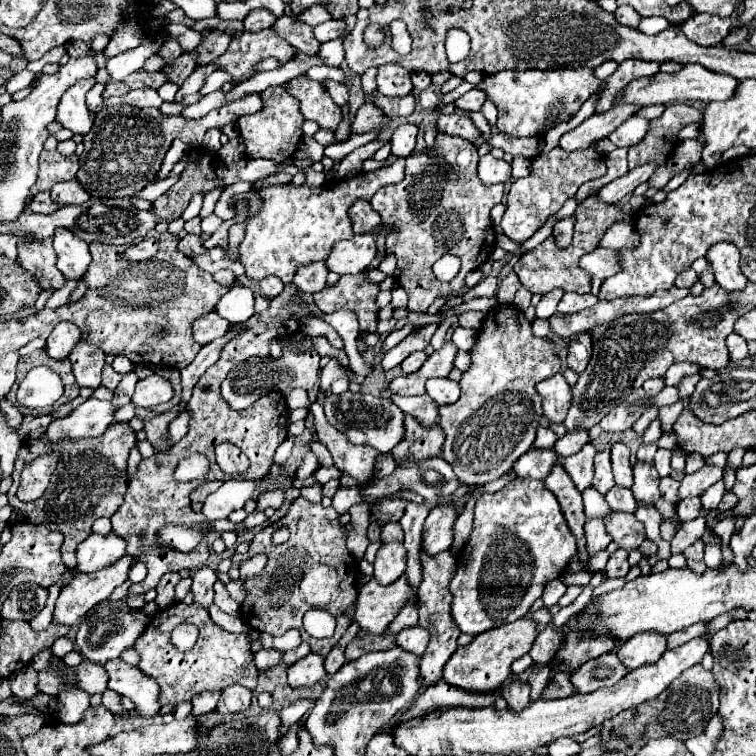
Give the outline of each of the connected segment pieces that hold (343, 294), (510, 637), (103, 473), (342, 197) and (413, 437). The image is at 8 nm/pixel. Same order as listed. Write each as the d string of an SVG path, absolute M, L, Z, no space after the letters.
M341 276L337 284L325 286L321 292L313 294L313 304L329 314L339 308L353 310L359 318L359 326L363 330L375 332L377 328L377 312L375 298L379 294L377 284L369 284L365 276Z
M525 616L521 620L515 620L511 624L481 632L479 636L473 638L471 644L457 648L453 658L445 664L443 670L443 680L465 688L465 690L475 690L475 692L489 692L495 690L497 684L501 686L501 680L505 680L511 674L511 664L513 660L521 658L523 654L527 654L537 638L537 622L531 616Z
M127 422L111 424L97 438L65 440L59 444L59 462L55 472L51 474L51 484L41 498L27 504L21 502L15 496L15 482L7 492L9 506L25 514L25 520L29 524L43 524L49 530L57 530L65 536L61 558L67 568L75 568L75 548L91 534L91 524L101 516L111 518L121 506L123 494L127 490L127 456L133 446L137 446L137 438Z
M399 158L395 162L385 162L381 168L371 170L369 174L361 172L351 180L341 180L329 186L309 188L305 184L285 184L263 188L259 192L263 198L263 208L247 222L245 238L239 246L245 274L257 282L269 274L281 278L285 284L291 282L299 266L325 260L331 254L335 242L353 238L347 210L357 198L370 202L377 188L401 182L403 172L405 158Z
M409 414L405 416L405 438L403 442L399 442L393 450L391 456L397 462L397 466L401 464L401 460L425 460L425 458L433 458L433 456L441 456L443 452L443 440L445 434L439 426L435 428L421 428L413 418L409 418Z

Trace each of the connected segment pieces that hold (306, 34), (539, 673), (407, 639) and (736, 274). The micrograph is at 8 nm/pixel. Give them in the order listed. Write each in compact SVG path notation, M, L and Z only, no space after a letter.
M283 14L281 18L277 18L275 22L275 30L281 38L285 38L289 44L293 44L299 52L303 54L317 54L319 52L319 42L314 37L313 28L287 14Z
M537 664L535 672L529 677L529 685L531 687L531 700L537 701L541 694L541 690L545 687L549 679L550 670L547 666Z
M411 626L411 628L405 628L397 634L397 644L403 648L403 650L409 650L417 656L421 656L425 652L425 646L429 642L429 632L427 630L421 630L419 626Z
M719 242L717 246L711 246L707 258L713 266L715 280L721 288L725 288L729 292L745 290L749 280L741 274L741 268L739 268L741 256L739 256L737 246L727 244L727 242Z

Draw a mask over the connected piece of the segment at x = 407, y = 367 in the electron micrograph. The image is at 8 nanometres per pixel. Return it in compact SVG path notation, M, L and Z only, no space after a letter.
M413 352L413 354L409 354L409 356L401 362L401 368L403 368L405 374L411 374L411 372L419 370L425 360L427 360L427 354L425 354L425 352Z

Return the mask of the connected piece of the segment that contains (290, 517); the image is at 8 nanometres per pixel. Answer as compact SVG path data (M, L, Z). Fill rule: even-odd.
M305 498L293 500L289 504L287 514L281 520L277 520L277 522L261 528L255 534L255 538L253 538L253 542L251 542L251 546L249 546L249 550L245 554L233 552L233 556L231 556L231 562L233 562L233 566L229 570L231 580L239 580L239 562L241 560L251 558L255 554L267 554L267 558L269 558L265 570L259 576L249 578L249 580L243 582L243 588L245 588L247 596L245 596L245 602L241 604L239 614L245 620L245 624L249 624L255 630L267 632L271 636L281 636L283 632L287 632L291 628L301 630L301 618L303 618L303 614L309 608L315 606L315 604L305 602L303 580L317 566L331 566L331 568L337 570L337 582L339 582L337 584L337 594L339 596L335 600L321 602L319 608L325 608L331 616L335 616L335 620L337 620L335 634L331 638L325 638L325 640L317 640L317 638L307 638L305 636L305 642L309 642L311 652L327 656L331 652L331 648L337 644L337 640L349 628L351 616L347 616L347 610L357 600L357 588L355 588L355 582L357 582L357 562L351 556L351 552L347 550L345 540L347 540L347 530L345 530L345 526L341 526L339 514L335 512L333 506L325 508L321 504L313 504L313 502L305 500ZM277 526L287 526L291 530L289 540L285 544L281 544L281 546L275 546L271 542L271 532Z

